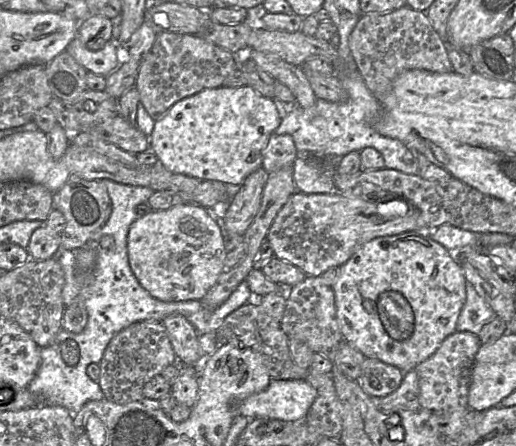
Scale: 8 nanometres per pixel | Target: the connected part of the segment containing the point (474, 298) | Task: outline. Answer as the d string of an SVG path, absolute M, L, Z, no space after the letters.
M467 281L466 301L456 324L456 331L469 331L478 335L483 326L498 316L489 304L478 294L474 286Z

